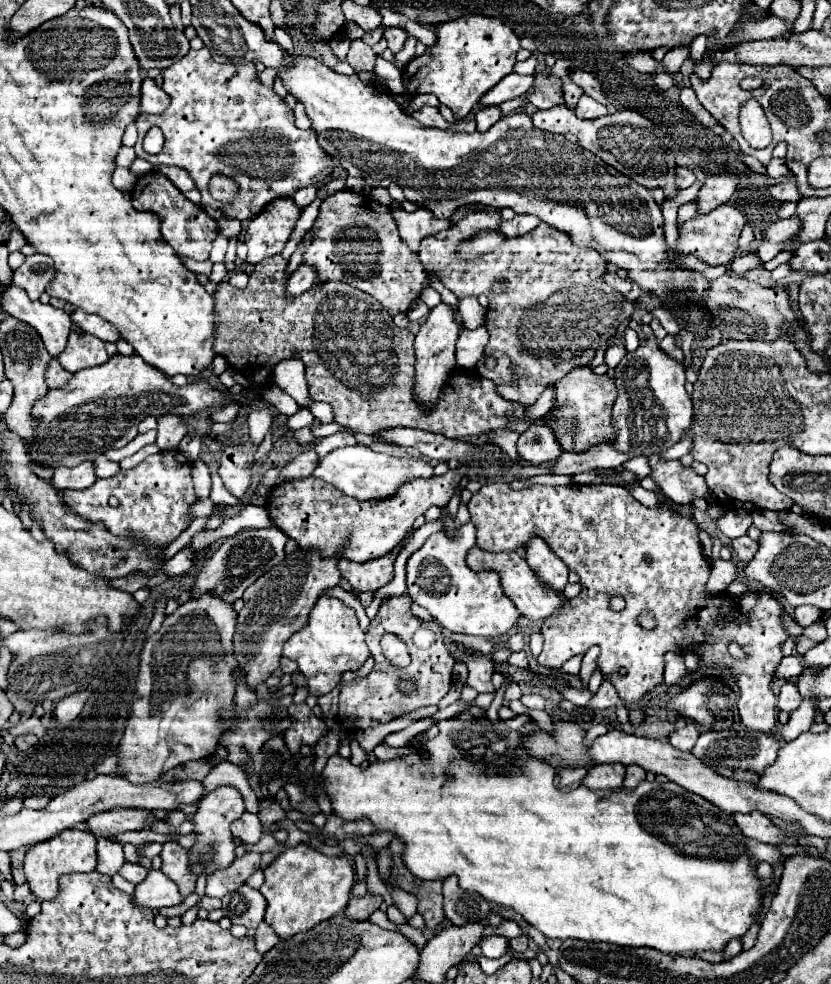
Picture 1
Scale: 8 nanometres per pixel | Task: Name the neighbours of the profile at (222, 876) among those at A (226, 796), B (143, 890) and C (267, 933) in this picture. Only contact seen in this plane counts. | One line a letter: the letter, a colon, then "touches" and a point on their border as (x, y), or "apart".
A: touches (221, 867)
B: apart
C: apart

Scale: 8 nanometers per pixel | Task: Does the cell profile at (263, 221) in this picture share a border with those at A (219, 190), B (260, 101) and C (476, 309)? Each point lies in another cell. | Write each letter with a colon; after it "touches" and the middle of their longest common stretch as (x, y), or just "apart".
A: apart
B: touches (267, 204)
C: apart

